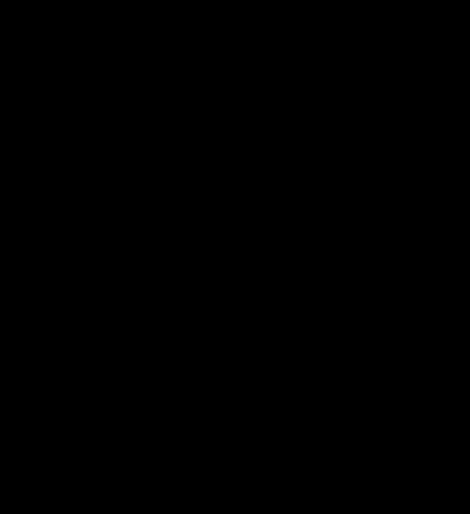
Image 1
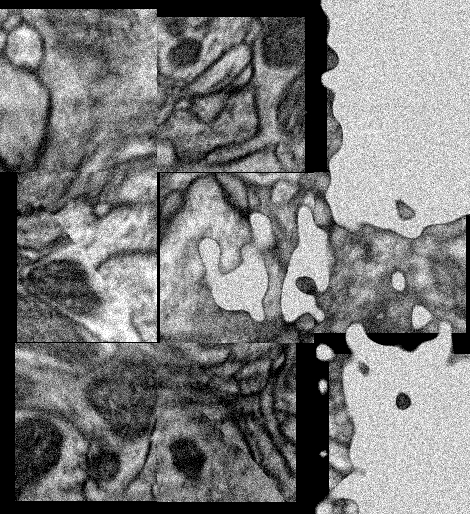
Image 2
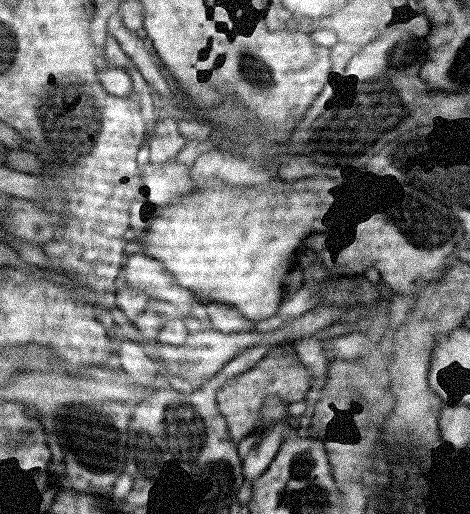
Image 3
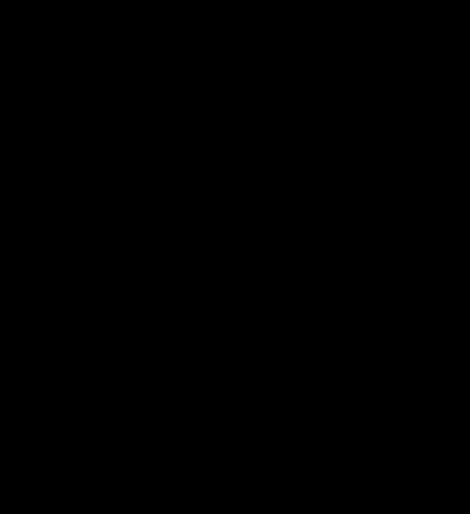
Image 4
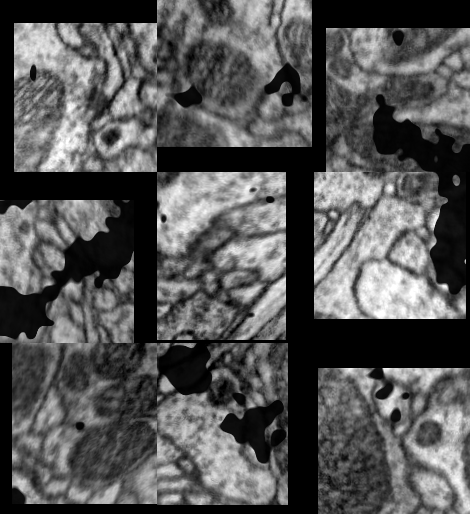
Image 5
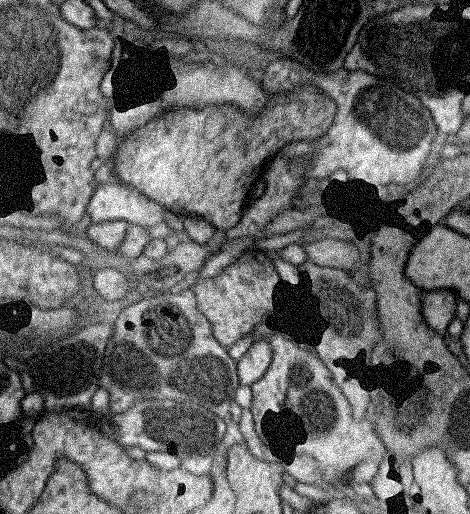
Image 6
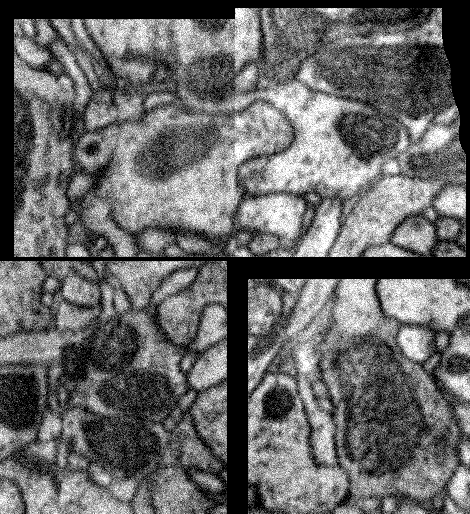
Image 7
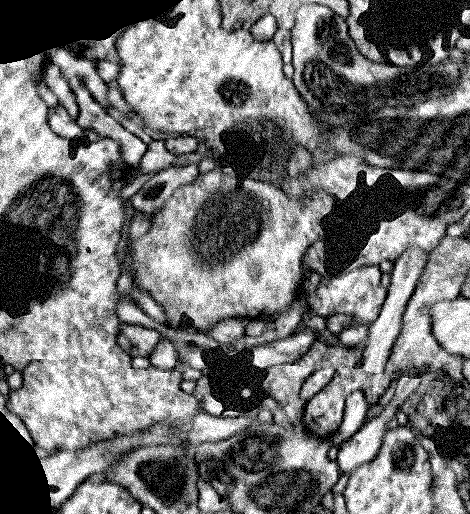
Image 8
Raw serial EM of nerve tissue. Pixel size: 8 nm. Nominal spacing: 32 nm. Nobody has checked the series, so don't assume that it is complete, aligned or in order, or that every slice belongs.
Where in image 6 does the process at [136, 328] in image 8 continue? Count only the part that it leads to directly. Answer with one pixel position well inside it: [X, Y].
[111, 236]

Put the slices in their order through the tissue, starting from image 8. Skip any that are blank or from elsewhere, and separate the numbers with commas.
8, 5, 7, 2, 3, 6

